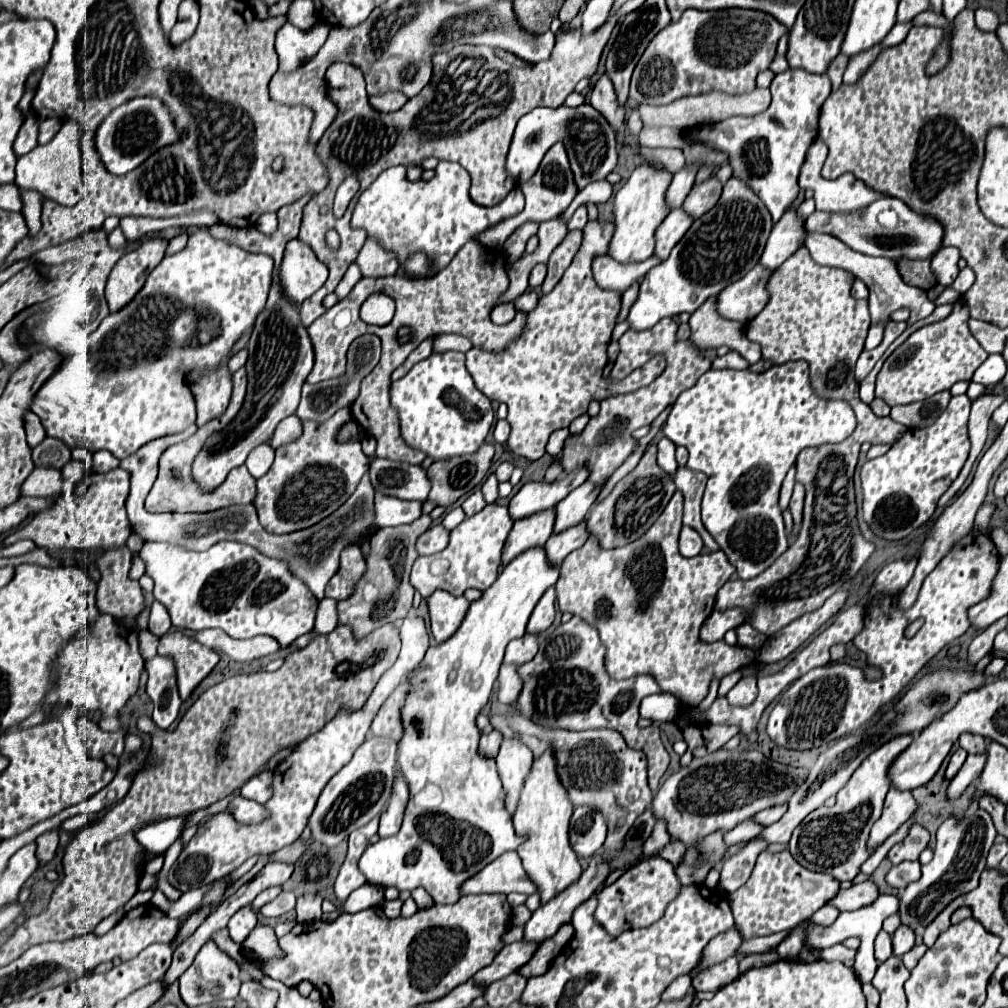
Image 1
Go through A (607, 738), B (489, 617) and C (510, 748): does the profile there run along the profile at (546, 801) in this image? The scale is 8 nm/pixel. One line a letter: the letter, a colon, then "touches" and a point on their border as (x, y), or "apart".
A: touches (558, 776)
B: touches (517, 834)
C: touches (523, 786)

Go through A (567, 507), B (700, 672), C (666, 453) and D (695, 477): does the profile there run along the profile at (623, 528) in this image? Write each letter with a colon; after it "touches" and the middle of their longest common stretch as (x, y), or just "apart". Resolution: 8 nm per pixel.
A: touches (588, 512)
B: touches (639, 537)
C: touches (660, 466)
D: touches (674, 483)

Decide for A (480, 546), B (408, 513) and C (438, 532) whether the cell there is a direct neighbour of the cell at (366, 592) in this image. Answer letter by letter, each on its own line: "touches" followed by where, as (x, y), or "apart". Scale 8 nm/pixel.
A: touches (410, 574)
B: touches (398, 525)
C: touches (417, 539)

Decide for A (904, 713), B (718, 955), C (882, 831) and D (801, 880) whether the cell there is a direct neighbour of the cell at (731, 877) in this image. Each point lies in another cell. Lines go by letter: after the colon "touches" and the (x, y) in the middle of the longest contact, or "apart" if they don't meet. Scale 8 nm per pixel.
A: touches (762, 839)
B: apart
C: apart
D: touches (751, 872)

